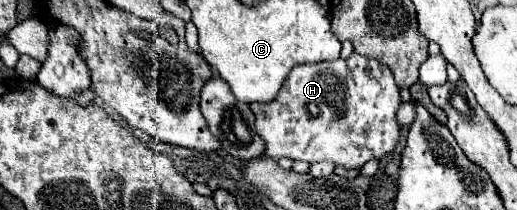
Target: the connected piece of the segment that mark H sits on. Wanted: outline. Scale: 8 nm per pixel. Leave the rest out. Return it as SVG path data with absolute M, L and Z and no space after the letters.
M352 52L346 60L338 58L334 62L294 66L290 76L286 76L278 96L270 104L250 104L250 108L256 116L256 130L266 142L266 156L286 156L290 160L304 160L308 164L330 160L336 166L362 168L368 160L380 160L396 148L402 132L402 126L396 120L400 104L400 88L394 82L394 74L390 74L390 70L378 60L370 60Z

